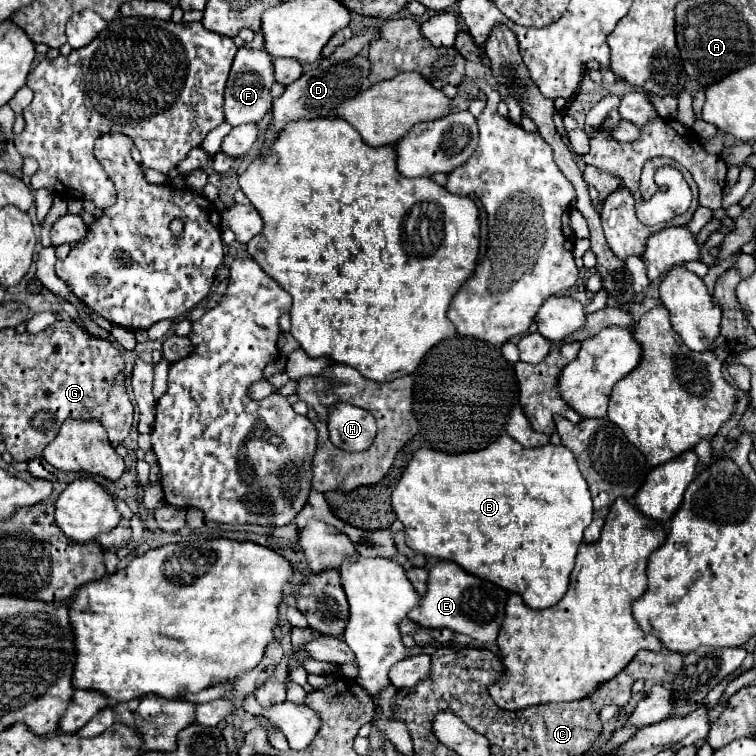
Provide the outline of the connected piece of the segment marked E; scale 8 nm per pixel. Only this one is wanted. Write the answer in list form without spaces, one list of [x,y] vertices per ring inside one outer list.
[[[438,561],[428,571],[428,589],[418,607],[408,613],[408,619],[414,621],[418,627],[448,627],[456,633],[464,633],[476,639],[478,643],[494,643],[500,631],[500,623],[504,619],[508,595],[508,591],[496,587],[494,583],[468,575],[460,565],[452,561]]]

